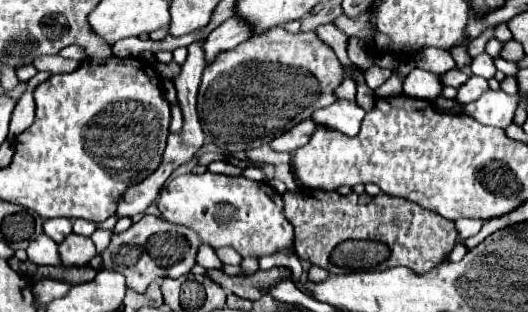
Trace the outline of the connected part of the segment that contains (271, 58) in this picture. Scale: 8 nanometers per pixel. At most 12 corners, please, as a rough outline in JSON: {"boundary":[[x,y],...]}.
{"boundary":[[274,27],[202,75],[206,141],[248,151],[336,101],[344,69]]}

